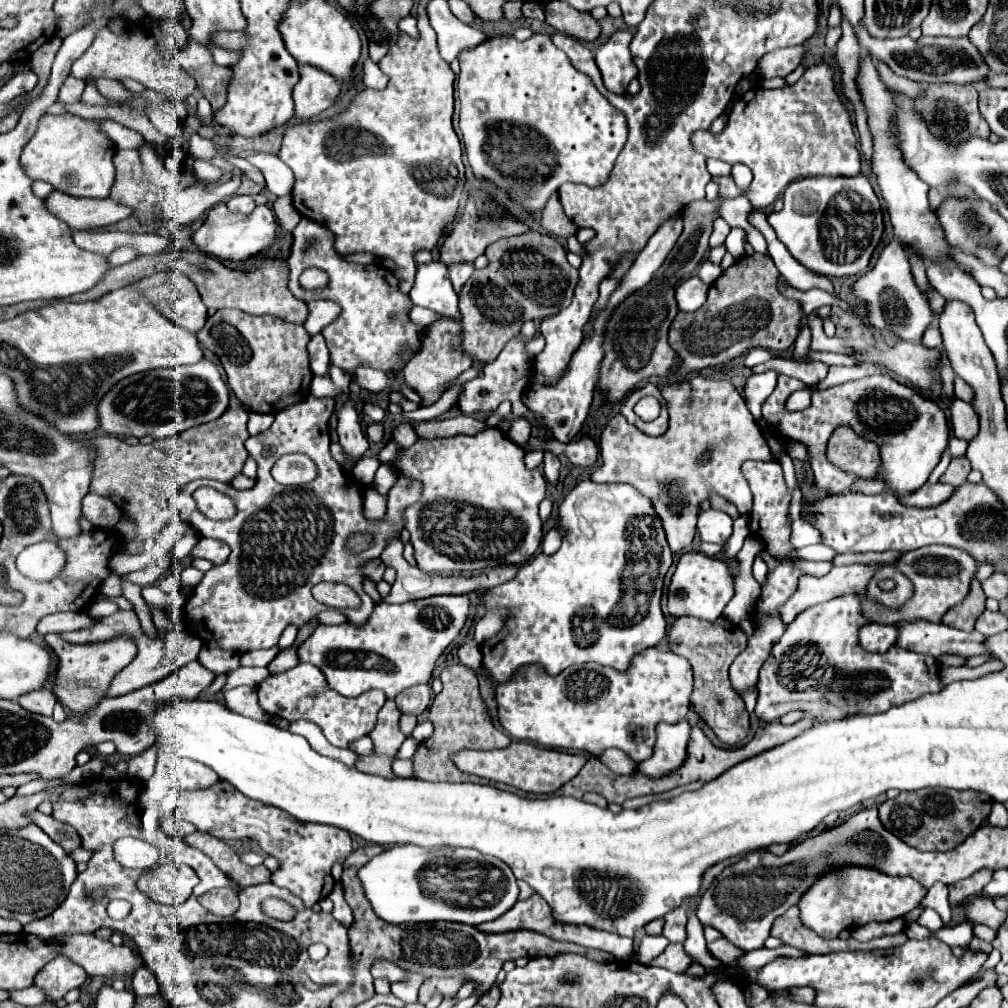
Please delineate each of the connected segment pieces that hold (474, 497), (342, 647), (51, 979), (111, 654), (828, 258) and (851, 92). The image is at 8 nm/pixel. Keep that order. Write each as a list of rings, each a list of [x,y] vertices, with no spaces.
[[[490,427],[472,437],[418,437],[418,441],[412,447],[400,449],[396,453],[392,467],[398,475],[422,483],[422,497],[404,511],[404,523],[410,531],[414,559],[422,571],[452,573],[494,569],[504,563],[522,565],[530,561],[539,550],[543,539],[543,523],[539,517],[538,507],[546,495],[544,475],[538,469],[528,469],[524,465],[522,447],[510,441],[508,435],[500,429]]]
[[[436,595],[436,597],[426,597],[422,601],[408,601],[400,605],[380,603],[374,607],[372,615],[362,627],[356,627],[352,623],[344,623],[338,627],[318,625],[312,637],[306,639],[298,649],[298,659],[300,663],[316,665],[326,675],[328,687],[336,689],[344,697],[358,697],[364,691],[382,689],[388,699],[394,699],[404,689],[418,683],[428,683],[432,679],[436,659],[456,639],[468,613],[470,613],[470,601],[466,595]]]
[[[56,957],[34,977],[34,985],[44,991],[48,1001],[58,1001],[70,989],[80,987],[86,977],[86,971],[76,963],[70,963],[68,957]]]
[[[54,633],[46,635],[44,639],[46,639],[46,645],[58,657],[56,675],[52,677],[50,689],[56,695],[58,703],[62,703],[64,707],[68,707],[78,715],[88,713],[88,709],[92,709],[104,697],[110,677],[114,677],[118,669],[126,667],[136,655],[136,649],[130,637],[118,637],[118,641],[110,641],[104,645],[66,645],[66,641],[62,641]]]
[[[812,175],[786,187],[784,207],[768,215],[778,239],[794,259],[826,277],[848,277],[866,271],[884,233],[882,207],[868,175],[824,177]]]
[[[842,19],[842,37],[838,41],[836,47],[836,61],[838,67],[842,71],[842,91],[852,107],[854,113],[854,123],[858,127],[860,133],[860,149],[864,159],[870,161],[870,153],[872,153],[872,141],[870,141],[870,131],[866,125],[866,109],[860,101],[860,93],[856,89],[856,75],[858,75],[858,65],[860,65],[860,45],[856,39],[856,33],[850,25],[848,19]]]

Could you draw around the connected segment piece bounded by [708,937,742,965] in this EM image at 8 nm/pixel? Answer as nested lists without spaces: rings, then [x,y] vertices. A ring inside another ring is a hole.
[[[724,937],[718,939],[718,941],[714,941],[714,943],[708,943],[708,951],[710,951],[720,963],[724,963],[724,965],[734,963],[734,961],[742,955],[742,951],[740,951],[740,949],[734,949],[734,945],[730,945]]]

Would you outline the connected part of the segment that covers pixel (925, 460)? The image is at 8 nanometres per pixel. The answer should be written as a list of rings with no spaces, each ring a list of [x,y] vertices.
[[[876,373],[872,377],[864,377],[858,381],[848,381],[836,387],[828,387],[824,391],[812,393],[812,405],[804,411],[784,411],[784,403],[790,393],[804,389],[806,385],[800,379],[778,375],[774,393],[762,403],[762,415],[770,423],[778,423],[778,431],[786,439],[798,439],[808,445],[808,451],[812,455],[810,467],[814,473],[816,487],[828,493],[848,493],[850,485],[856,481],[856,477],[850,477],[848,473],[842,473],[840,469],[834,469],[826,461],[824,449],[830,433],[838,425],[850,425],[862,437],[872,439],[878,443],[882,453],[882,473],[878,473],[876,479],[882,479],[890,485],[894,491],[910,493],[918,487],[922,487],[932,473],[932,469],[940,463],[940,457],[944,449],[948,447],[948,419],[942,407],[928,399],[926,395],[918,393],[916,389],[898,383],[888,373]]]

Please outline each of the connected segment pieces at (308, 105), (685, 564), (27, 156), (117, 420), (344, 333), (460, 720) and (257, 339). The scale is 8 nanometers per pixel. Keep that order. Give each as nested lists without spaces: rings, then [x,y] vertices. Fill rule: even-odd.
[[[302,65],[300,81],[294,87],[296,117],[312,119],[312,117],[320,115],[330,105],[334,105],[338,93],[340,93],[340,83],[332,75],[320,71],[312,65]]]
[[[684,553],[678,561],[676,573],[672,575],[672,583],[668,589],[668,613],[672,617],[680,615],[692,615],[696,619],[714,621],[722,615],[726,603],[734,595],[732,587],[732,573],[728,571],[728,565],[718,557],[708,557],[704,553]]]
[[[44,115],[34,137],[24,145],[20,163],[30,179],[50,183],[54,189],[72,197],[110,197],[114,183],[114,143],[98,131],[96,121],[76,115]]]
[[[200,359],[194,365],[180,365],[176,369],[152,369],[130,375],[116,383],[100,401],[100,427],[110,435],[150,435],[154,439],[172,437],[190,427],[218,419],[228,407],[228,387],[220,377],[218,367]]]
[[[302,217],[298,227],[294,229],[294,243],[288,257],[290,291],[305,303],[319,299],[332,299],[342,305],[342,315],[334,323],[322,329],[322,335],[330,349],[332,365],[344,371],[352,371],[360,363],[368,363],[382,371],[402,367],[396,353],[402,349],[404,343],[408,343],[412,349],[420,349],[422,331],[424,331],[422,327],[414,325],[406,317],[410,299],[398,291],[398,281],[394,281],[390,269],[384,269],[380,263],[372,263],[372,265],[348,263],[334,251],[332,241],[334,237],[324,225]],[[308,267],[322,269],[328,275],[328,285],[324,289],[308,291],[301,288],[298,279],[300,273],[306,271]]]
[[[450,663],[440,673],[444,683],[444,691],[436,695],[428,709],[428,721],[434,725],[434,733],[430,739],[422,741],[418,751],[412,757],[414,763],[414,777],[424,781],[480,781],[474,775],[466,775],[454,767],[450,761],[450,753],[458,749],[500,749],[510,745],[510,737],[496,729],[490,721],[488,707],[480,695],[478,675],[470,667],[462,663]]]
[[[218,309],[196,337],[202,347],[218,355],[230,389],[250,411],[278,413],[310,395],[312,373],[307,351],[310,335],[302,325],[286,323],[272,315],[254,317],[240,309]]]

